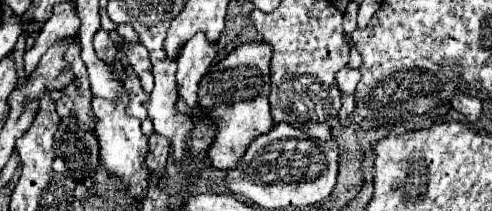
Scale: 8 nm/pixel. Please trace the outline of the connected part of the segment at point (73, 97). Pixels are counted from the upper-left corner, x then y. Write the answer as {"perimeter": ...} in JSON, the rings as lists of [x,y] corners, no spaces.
{"perimeter":[[[71,42],[71,46],[65,52],[65,62],[67,62],[67,72],[73,74],[73,80],[61,90],[63,96],[55,102],[57,114],[59,116],[69,116],[71,110],[77,112],[77,118],[89,128],[95,128],[95,118],[91,118],[91,88],[87,80],[87,68],[83,60],[79,58],[79,44]]]}

